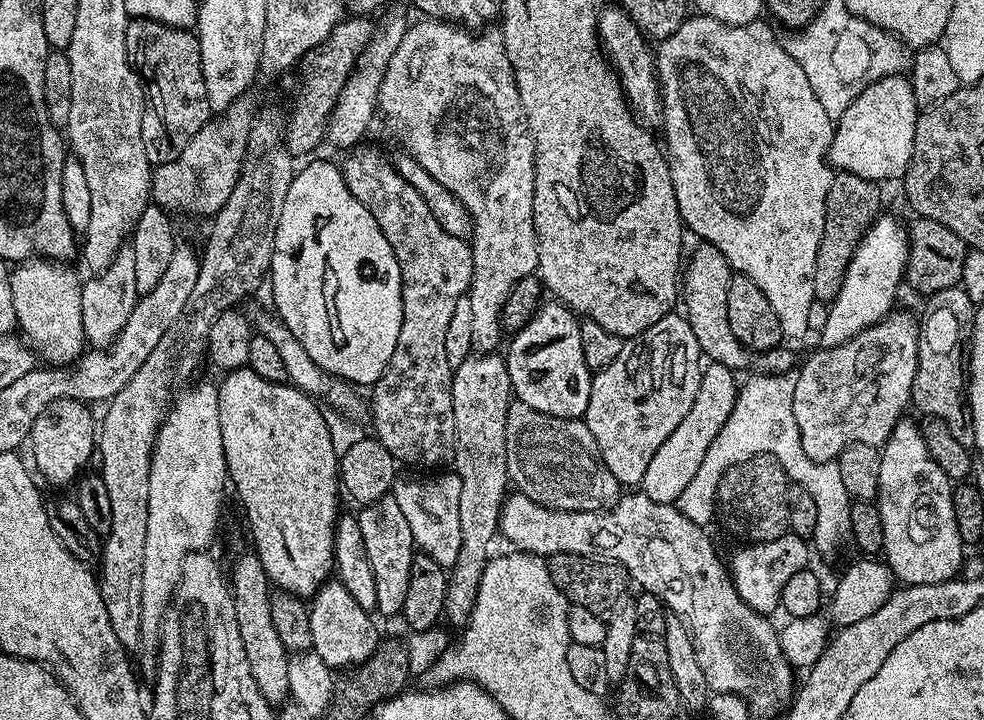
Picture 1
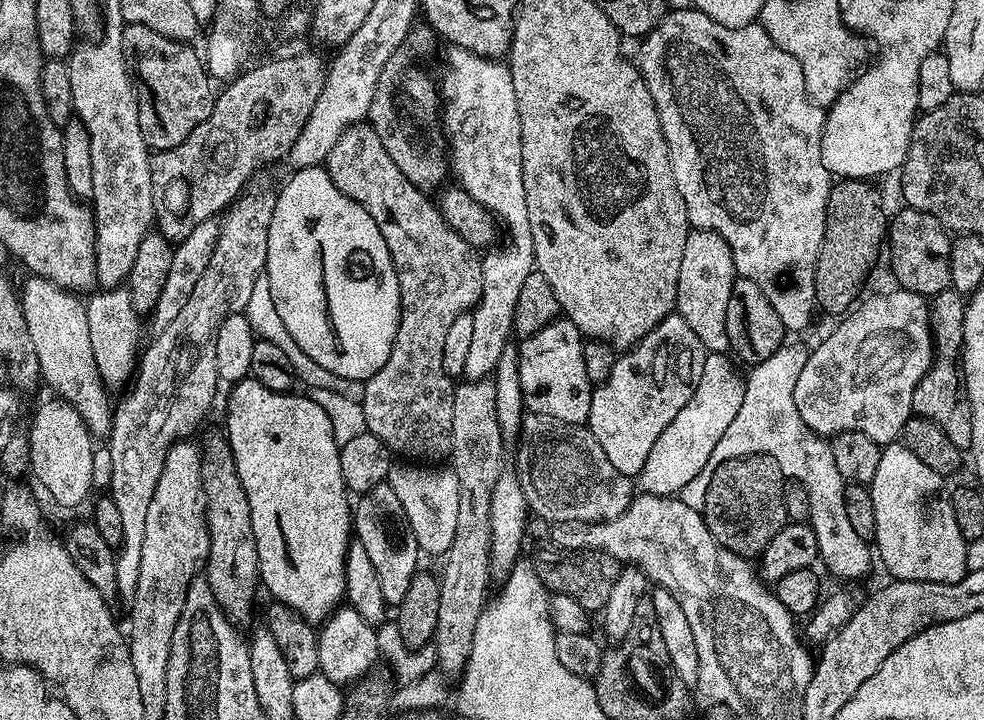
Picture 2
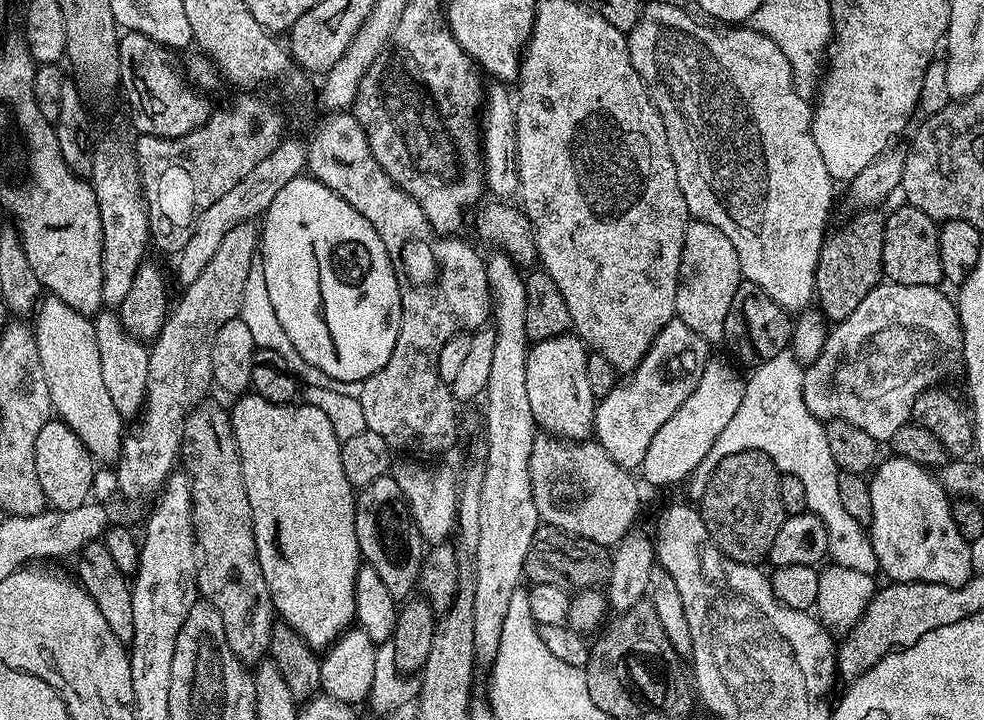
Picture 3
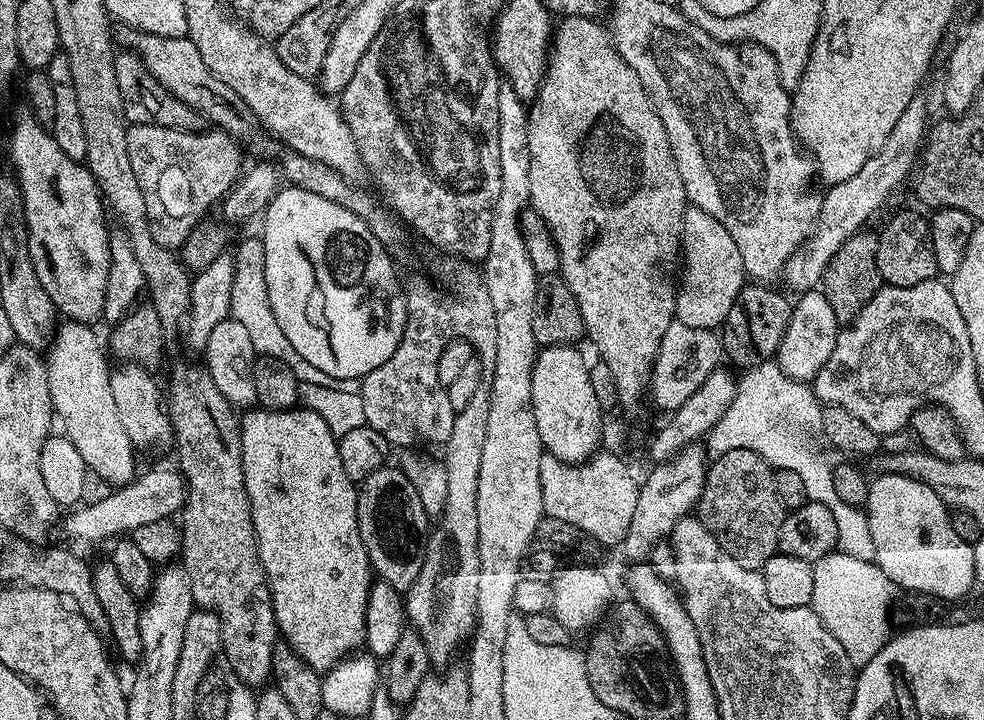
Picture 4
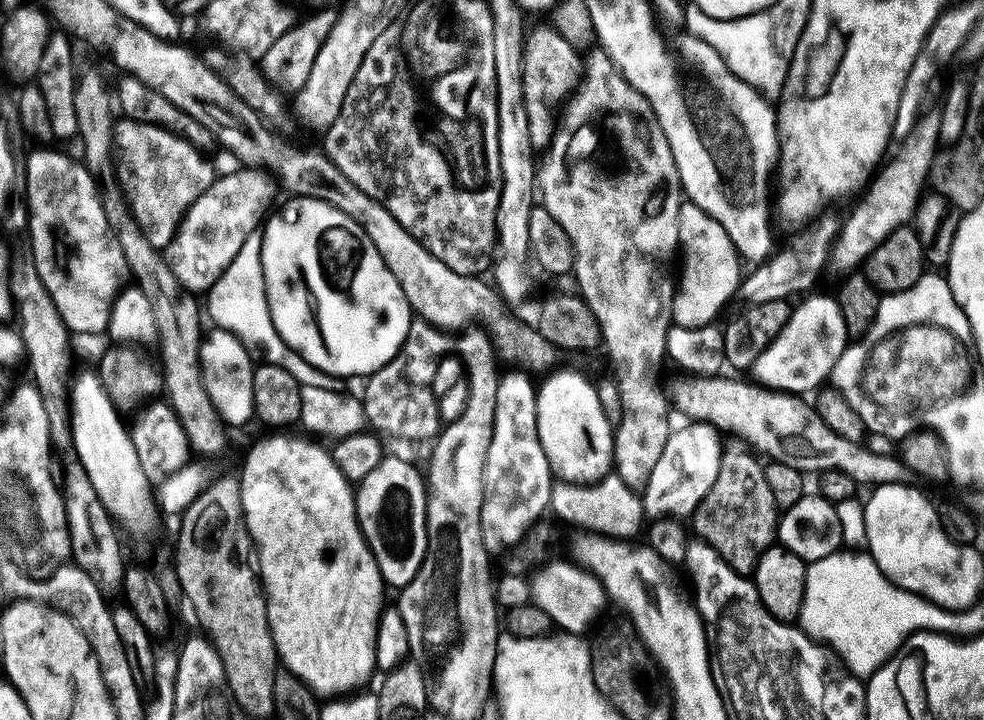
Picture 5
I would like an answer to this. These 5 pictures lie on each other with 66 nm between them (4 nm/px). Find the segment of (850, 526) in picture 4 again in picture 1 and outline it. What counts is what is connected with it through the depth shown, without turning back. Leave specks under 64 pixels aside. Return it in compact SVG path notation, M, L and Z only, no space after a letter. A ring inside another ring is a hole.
M760 373L752 377L745 385L741 385L738 397L728 420L714 438L710 448L702 460L702 464L694 479L676 500L675 505L680 513L686 514L696 525L707 527L716 516L716 498L718 486L721 484L722 474L730 466L749 461L750 458L770 455L778 458L786 470L791 483L806 487L813 494L817 504L817 526L810 537L813 549L822 554L836 553L845 542L850 532L850 510L853 501L843 485L840 468L832 462L819 464L802 449L801 434L798 422L794 417L793 386L795 379L786 374Z

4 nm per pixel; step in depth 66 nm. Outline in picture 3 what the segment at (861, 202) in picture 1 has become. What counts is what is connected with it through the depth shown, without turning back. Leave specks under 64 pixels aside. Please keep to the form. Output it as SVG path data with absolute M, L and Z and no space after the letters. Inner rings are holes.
M860 210L852 216L836 233L829 235L820 248L816 267L815 303L828 322L839 322L850 318L854 310L881 283L882 242L884 241L885 217L876 210ZM820 303L820 304L819 304Z

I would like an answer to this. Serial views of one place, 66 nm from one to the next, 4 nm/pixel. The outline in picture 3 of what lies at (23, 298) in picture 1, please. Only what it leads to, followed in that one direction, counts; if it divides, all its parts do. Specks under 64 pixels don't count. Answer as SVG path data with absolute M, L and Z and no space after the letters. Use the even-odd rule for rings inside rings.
M55 294L47 298L41 299L35 309L34 335L38 342L38 358L42 358L42 374L46 374L46 386L50 386L53 413L68 424L93 458L100 462L115 461L122 443L122 417L114 410L114 402L110 402L110 394L106 394L106 386L102 383L92 320Z

